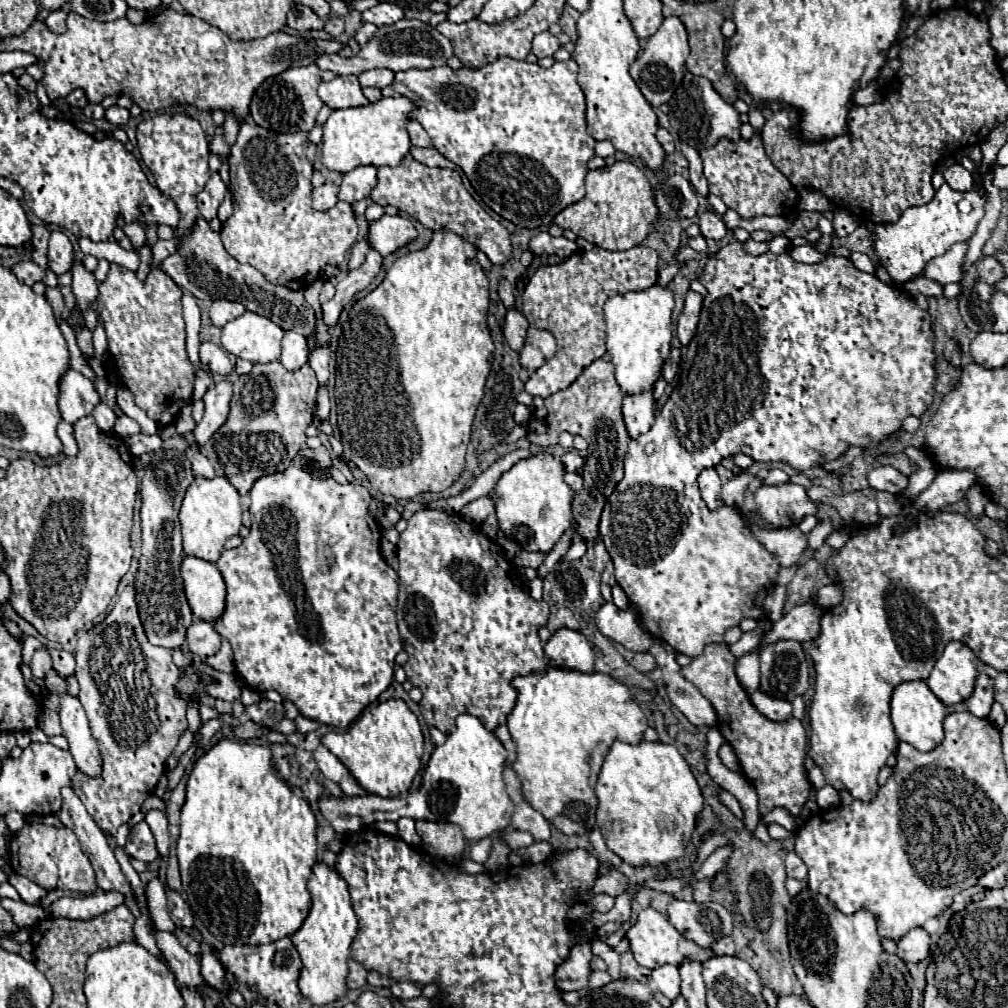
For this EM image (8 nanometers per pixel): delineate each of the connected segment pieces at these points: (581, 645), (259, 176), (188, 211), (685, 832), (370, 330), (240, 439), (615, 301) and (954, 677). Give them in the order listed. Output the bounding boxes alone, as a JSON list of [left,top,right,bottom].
[[545,628,595,672],[221,122,357,290],[137,114,211,266],[595,740,703,868],[335,230,493,500],[199,361,319,494],[605,284,673,396],[927,642,981,704]]

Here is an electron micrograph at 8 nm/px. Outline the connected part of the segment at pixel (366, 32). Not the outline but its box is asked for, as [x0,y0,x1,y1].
[355,23,378,44]

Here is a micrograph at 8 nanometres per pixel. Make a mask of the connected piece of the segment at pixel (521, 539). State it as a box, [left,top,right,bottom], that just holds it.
[495,452,573,554]

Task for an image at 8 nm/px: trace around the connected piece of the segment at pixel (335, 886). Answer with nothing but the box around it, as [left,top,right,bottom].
[291,862,357,1006]

